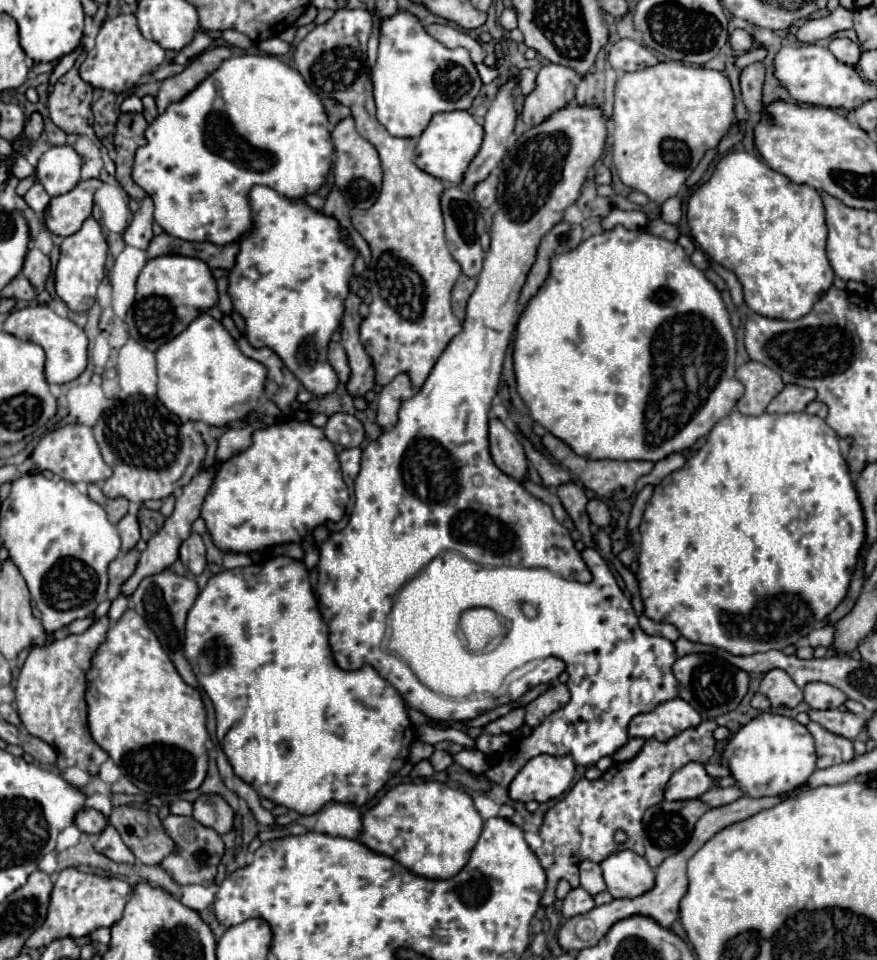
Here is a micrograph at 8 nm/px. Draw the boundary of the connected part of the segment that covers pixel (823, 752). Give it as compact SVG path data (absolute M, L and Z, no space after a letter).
M810 722L808 732L812 734L814 742L816 742L816 754L818 754L818 768L828 768L834 764L844 764L850 762L854 758L854 748L852 748L852 740L846 740L842 736L836 736L828 730L824 730L820 724Z

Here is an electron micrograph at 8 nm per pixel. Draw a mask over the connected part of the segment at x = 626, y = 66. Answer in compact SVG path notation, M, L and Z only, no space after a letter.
M622 38L610 48L610 64L616 70L642 70L650 64L656 64L656 56L650 54L642 44Z

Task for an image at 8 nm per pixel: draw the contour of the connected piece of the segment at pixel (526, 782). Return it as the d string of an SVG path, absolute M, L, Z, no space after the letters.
M534 756L512 780L508 792L518 802L548 802L562 796L574 778L576 766L570 756Z

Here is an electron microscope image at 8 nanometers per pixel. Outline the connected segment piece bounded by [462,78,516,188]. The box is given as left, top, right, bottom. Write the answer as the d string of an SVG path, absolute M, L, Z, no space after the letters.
M512 78L508 84L504 84L498 92L498 96L492 100L486 122L484 122L484 142L480 152L470 162L462 184L468 188L474 188L482 180L488 178L492 168L496 168L504 154L506 154L506 140L514 132L516 124L516 110L512 102L512 90L516 86L516 80Z

